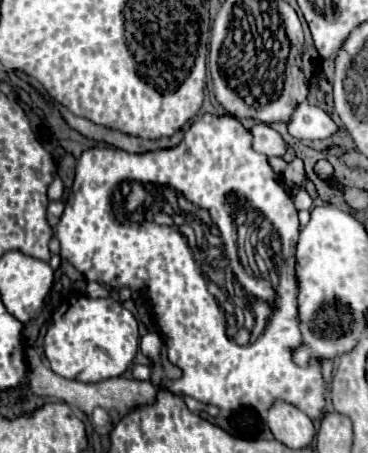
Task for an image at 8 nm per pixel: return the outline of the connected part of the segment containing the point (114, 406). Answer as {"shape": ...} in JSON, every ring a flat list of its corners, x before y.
{"shape":[[25,348,25,356,27,356,27,366,29,366,29,372,27,372,29,374,27,390,31,394,63,400,63,402,67,402,67,404,83,410,87,416,91,416,95,408,103,408,111,416,111,424,115,424,119,418,123,418,125,414,129,414,135,406,151,404,155,400,155,392,157,390,155,390,155,386,151,382,137,382,137,380,125,380,125,378,109,378,109,380,103,380,103,382,83,384,83,382,59,378,49,366,45,366,45,362,41,360,41,356,33,348]]}

